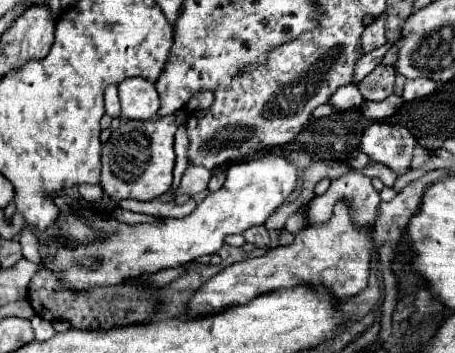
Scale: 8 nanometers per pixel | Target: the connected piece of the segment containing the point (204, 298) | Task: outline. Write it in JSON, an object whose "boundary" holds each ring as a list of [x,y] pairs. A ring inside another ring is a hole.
{"boundary":[[[340,199],[334,207],[332,217],[320,225],[308,225],[294,235],[292,245],[274,247],[262,257],[244,259],[220,271],[212,277],[198,293],[188,301],[188,315],[200,317],[222,311],[232,305],[244,305],[256,295],[292,287],[296,283],[326,285],[336,299],[348,299],[360,293],[368,285],[370,275],[370,257],[374,251],[372,227],[358,227],[352,221],[352,207],[346,199]]]}

